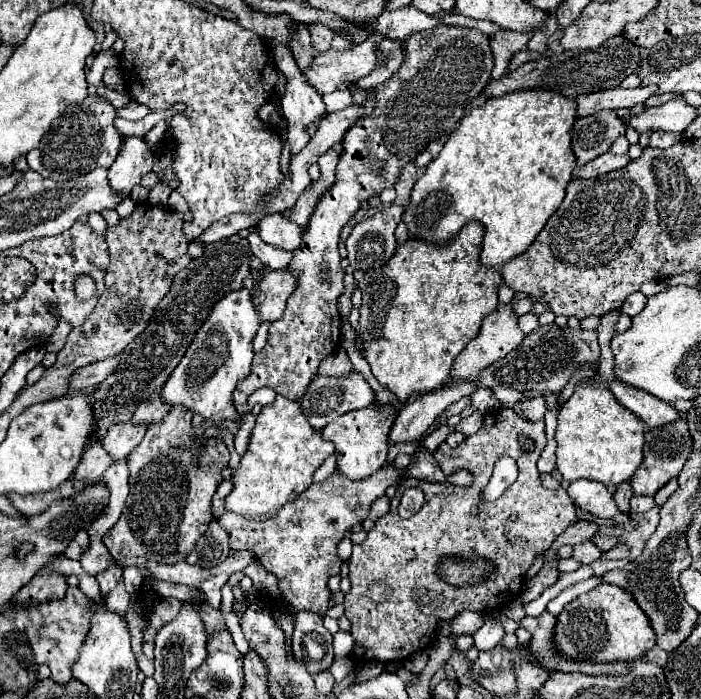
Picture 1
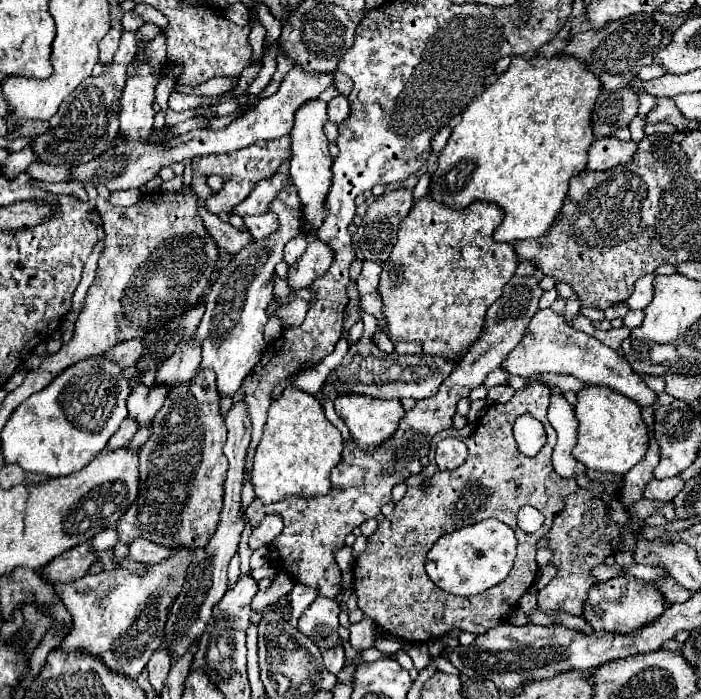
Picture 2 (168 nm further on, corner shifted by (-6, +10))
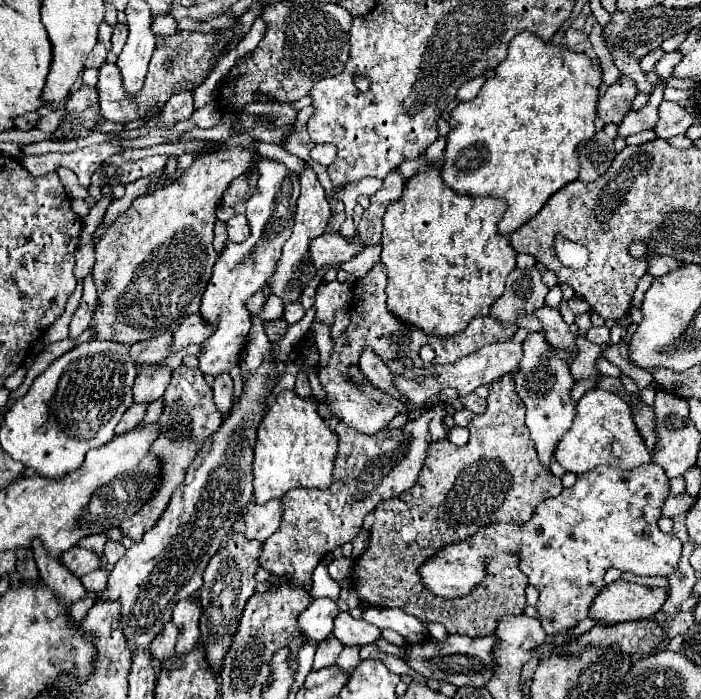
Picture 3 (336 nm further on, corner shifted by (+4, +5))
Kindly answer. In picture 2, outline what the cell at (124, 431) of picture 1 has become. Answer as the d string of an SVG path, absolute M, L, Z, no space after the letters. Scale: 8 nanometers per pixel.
M144 384L134 386L126 402L128 418L136 420L138 428L150 426L156 412L162 408L166 394L168 394L166 386L152 386L152 388L146 388Z

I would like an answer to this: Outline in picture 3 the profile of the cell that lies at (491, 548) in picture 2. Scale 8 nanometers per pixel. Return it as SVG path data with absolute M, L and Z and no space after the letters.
M646 463L636 469L618 469L608 465L598 465L588 473L578 475L576 483L554 499L544 499L536 509L530 521L524 525L512 523L496 523L482 527L470 541L450 545L438 551L434 559L430 559L422 569L422 581L432 593L440 593L440 597L460 597L470 591L482 577L484 571L484 557L494 553L514 553L520 557L520 571L526 573L528 583L534 585L540 593L538 599L538 613L540 623L548 635L564 635L568 629L576 627L582 619L590 615L590 605L594 597L604 589L604 573L608 569L620 569L634 575L646 577L670 577L678 567L682 543L672 533L662 533L658 529L658 519L662 517L662 505L670 495L670 479L666 471L656 463Z

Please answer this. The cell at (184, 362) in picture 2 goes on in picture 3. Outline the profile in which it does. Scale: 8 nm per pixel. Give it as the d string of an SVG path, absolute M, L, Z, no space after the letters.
M200 313L188 315L174 333L174 351L180 351L190 343L204 343L210 333L214 333L214 325L206 323Z

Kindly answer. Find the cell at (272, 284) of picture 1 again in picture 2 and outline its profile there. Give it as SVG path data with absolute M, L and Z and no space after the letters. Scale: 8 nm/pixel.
M312 240L306 248L306 252L288 268L288 286L292 290L302 290L308 284L312 284L314 278L322 276L332 262L332 250L320 242Z

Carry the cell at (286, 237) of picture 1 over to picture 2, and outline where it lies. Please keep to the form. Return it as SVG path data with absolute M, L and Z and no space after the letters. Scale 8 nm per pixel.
M272 212L256 214L256 216L244 216L244 222L246 222L250 234L254 236L254 240L264 240L264 238L268 238L272 232L276 232L280 228L278 218L272 216Z

